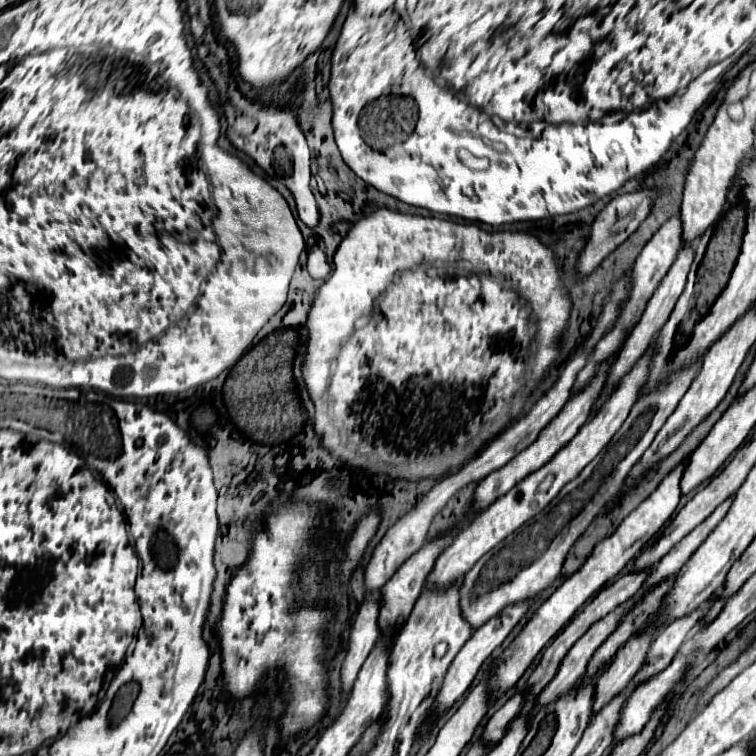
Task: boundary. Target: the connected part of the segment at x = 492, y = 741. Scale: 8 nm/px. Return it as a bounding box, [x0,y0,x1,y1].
[483,692,523,748]

